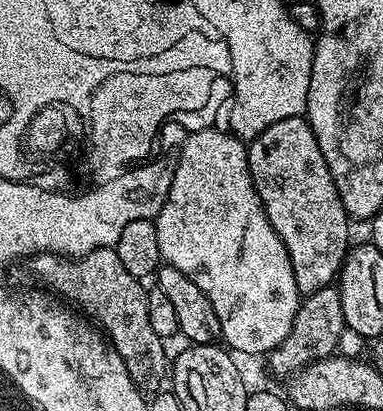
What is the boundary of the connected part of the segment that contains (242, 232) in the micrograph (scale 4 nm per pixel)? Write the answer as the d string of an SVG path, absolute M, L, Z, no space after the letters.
M216 130L193 131L185 138L188 140L180 151L180 160L175 160L172 169L170 193L154 220L158 249L167 266L186 273L186 277L210 297L214 313L218 313L220 339L233 352L264 357L286 341L286 333L290 333L294 325L302 296L294 281L286 245L282 245L278 233L274 233L274 225L270 225L254 189L245 140L237 139L227 130Z

